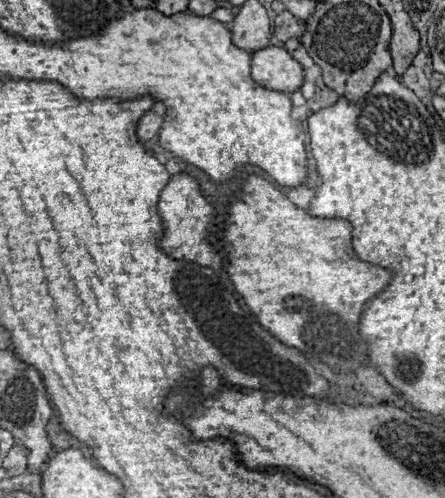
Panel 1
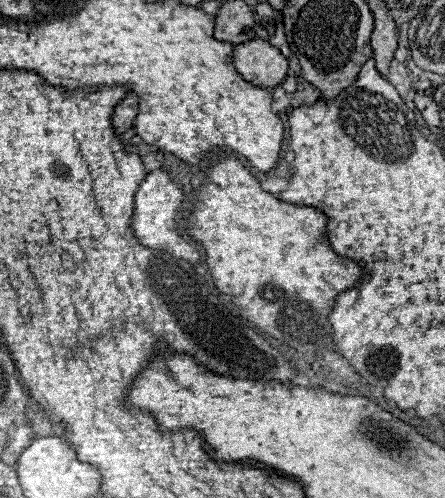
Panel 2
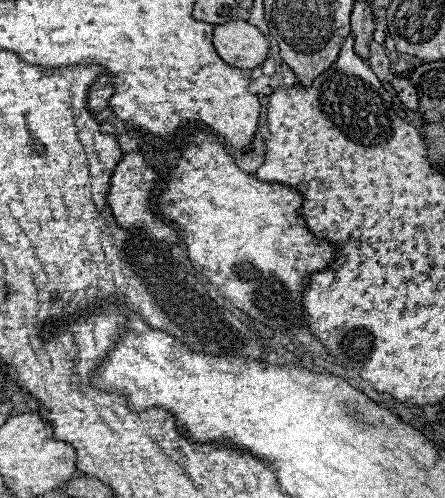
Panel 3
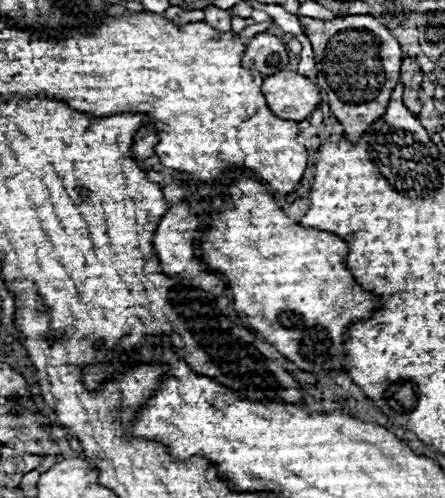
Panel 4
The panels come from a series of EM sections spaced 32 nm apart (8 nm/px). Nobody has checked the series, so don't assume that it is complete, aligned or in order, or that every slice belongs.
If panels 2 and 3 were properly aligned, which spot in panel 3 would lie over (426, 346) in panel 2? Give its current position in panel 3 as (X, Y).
(401, 328)

